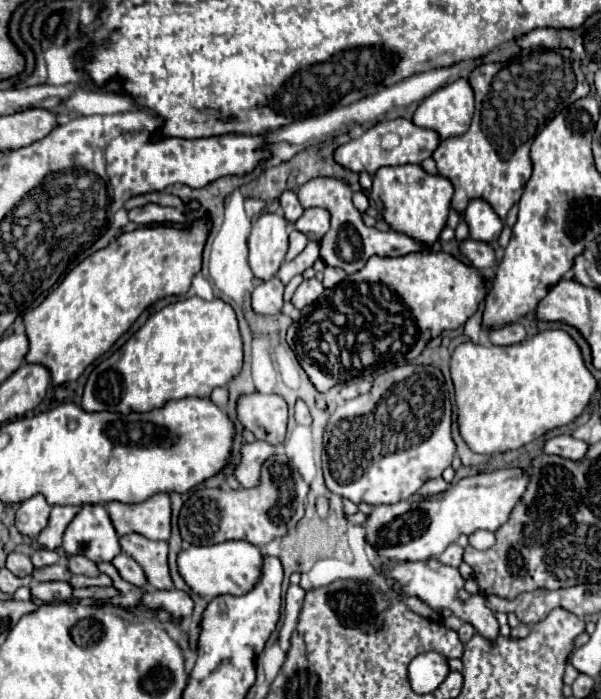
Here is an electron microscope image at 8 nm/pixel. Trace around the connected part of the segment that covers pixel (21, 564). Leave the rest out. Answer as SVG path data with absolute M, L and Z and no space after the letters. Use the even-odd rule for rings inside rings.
M12 552L6 560L6 568L18 576L18 578L24 578L24 576L30 576L32 570L34 570L34 564L30 560L30 556L24 556L24 554L18 554L18 552Z

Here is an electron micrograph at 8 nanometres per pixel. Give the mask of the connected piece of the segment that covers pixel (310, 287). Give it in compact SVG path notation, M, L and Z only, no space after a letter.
M316 278L304 280L304 282L298 286L298 290L294 292L292 304L294 304L298 310L302 310L304 306L312 304L314 300L318 300L318 298L322 296L322 292L324 292L324 286L322 286L320 280L316 280Z

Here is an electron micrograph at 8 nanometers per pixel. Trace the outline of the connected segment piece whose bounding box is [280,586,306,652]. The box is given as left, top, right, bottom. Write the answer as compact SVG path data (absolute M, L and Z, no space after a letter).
M290 586L286 592L286 620L284 620L284 626L280 632L280 648L284 652L290 648L290 636L294 632L294 624L302 610L304 596L306 596L306 590L302 590L300 586Z

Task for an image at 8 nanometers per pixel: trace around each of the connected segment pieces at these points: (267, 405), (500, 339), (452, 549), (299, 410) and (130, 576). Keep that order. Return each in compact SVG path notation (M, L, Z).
M254 392L254 394L248 394L248 396L242 396L240 402L238 402L238 420L254 432L254 436L258 440L266 440L268 444L282 444L284 442L284 436L286 436L286 424L288 424L288 404L284 402L282 396L276 396L276 394L260 394L260 392Z
M520 322L504 326L500 330L492 330L488 332L488 340L496 346L512 346L512 344L520 344L526 340L526 330Z
M450 544L444 554L440 556L440 562L453 567L459 567L463 562L464 548L460 544Z
M302 400L296 402L296 422L298 424L304 424L304 426L310 426L312 424L312 416L308 412L308 406Z
M120 552L120 554L112 560L112 566L118 570L118 574L120 574L126 582L130 582L130 584L134 584L134 586L146 586L146 576L144 576L140 564L138 564L136 560L132 560L130 556L126 556L124 552Z

